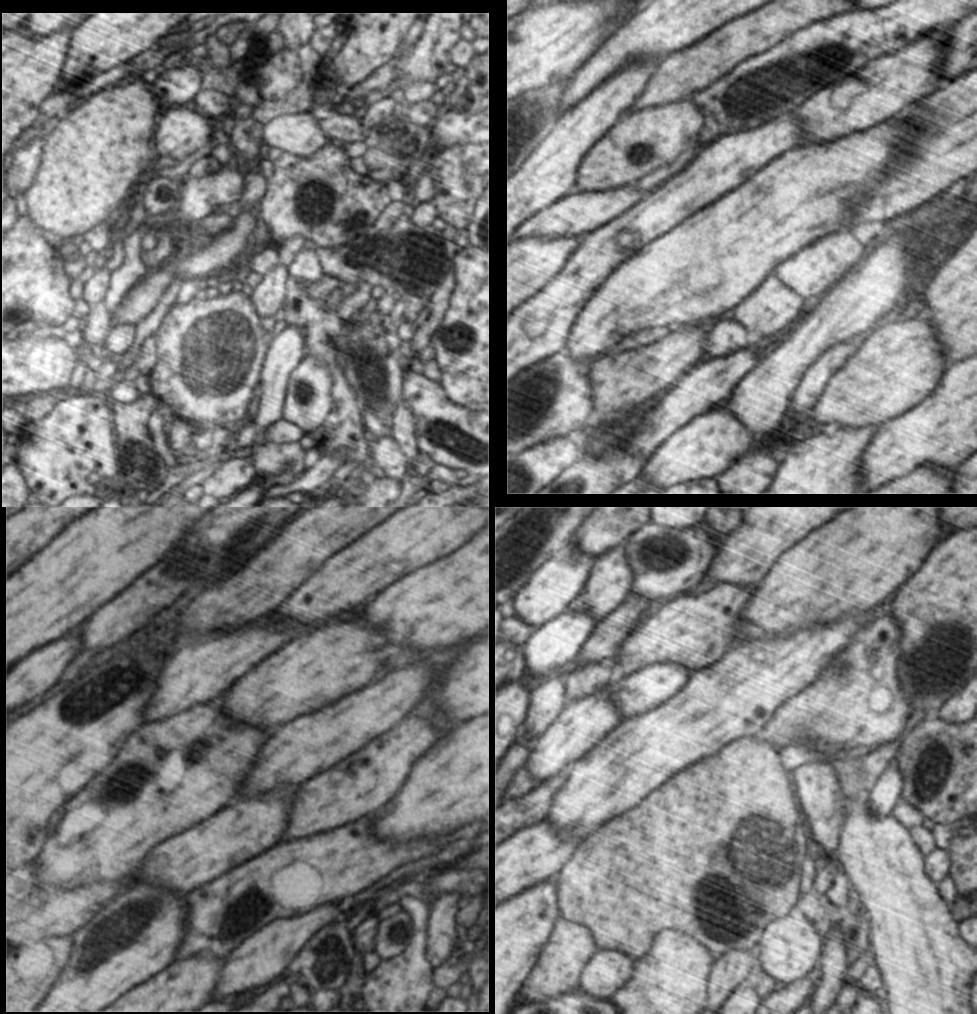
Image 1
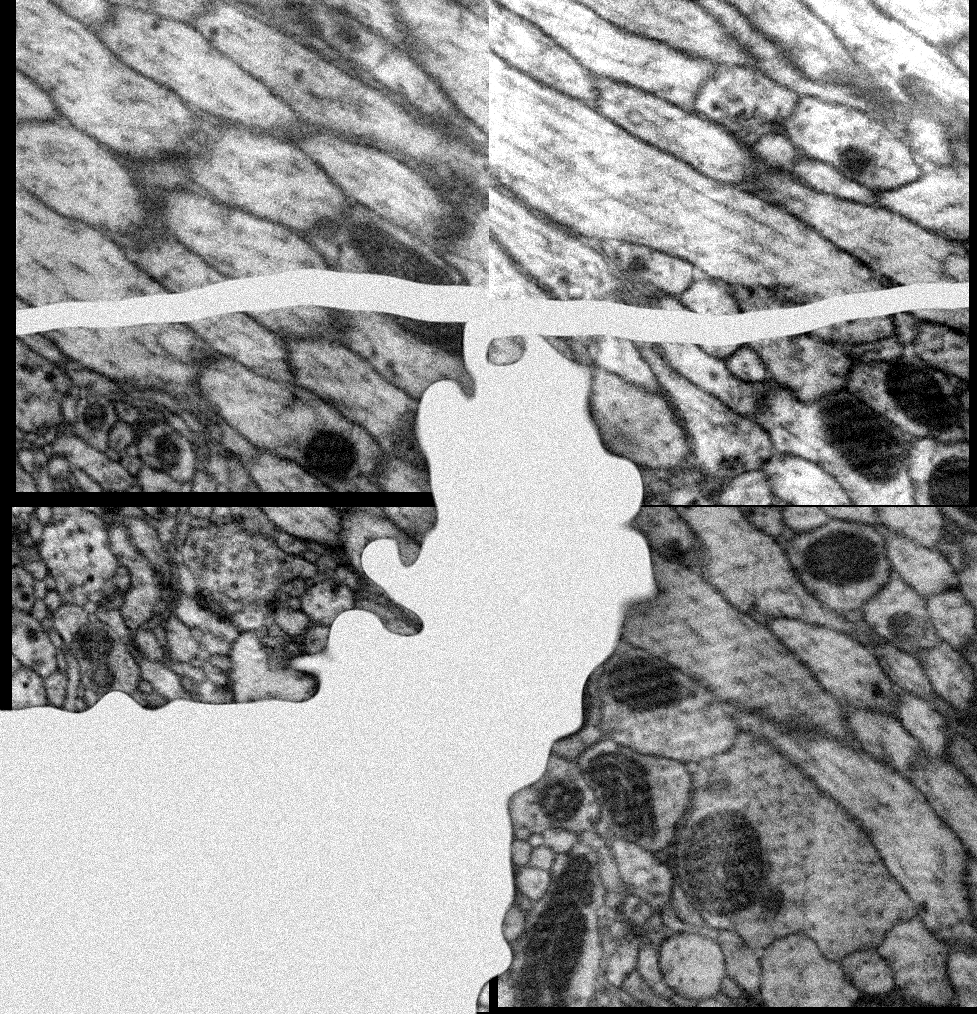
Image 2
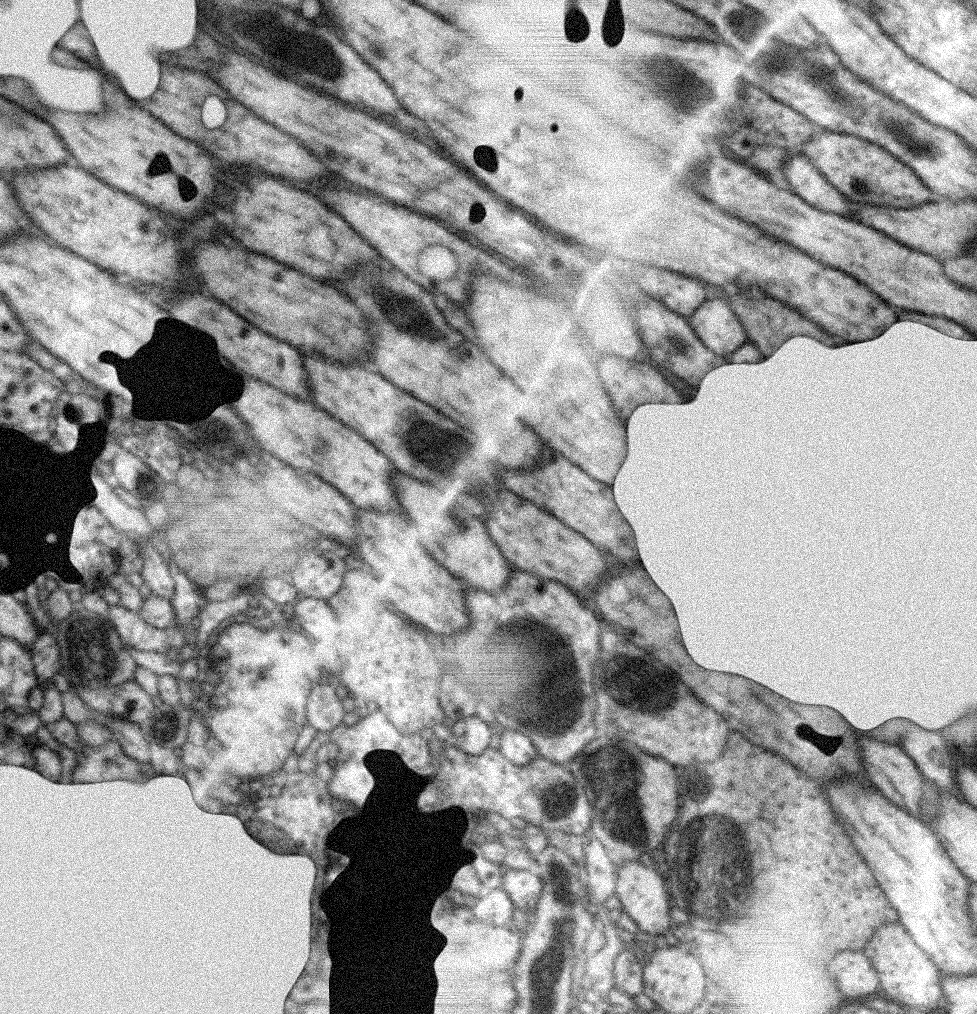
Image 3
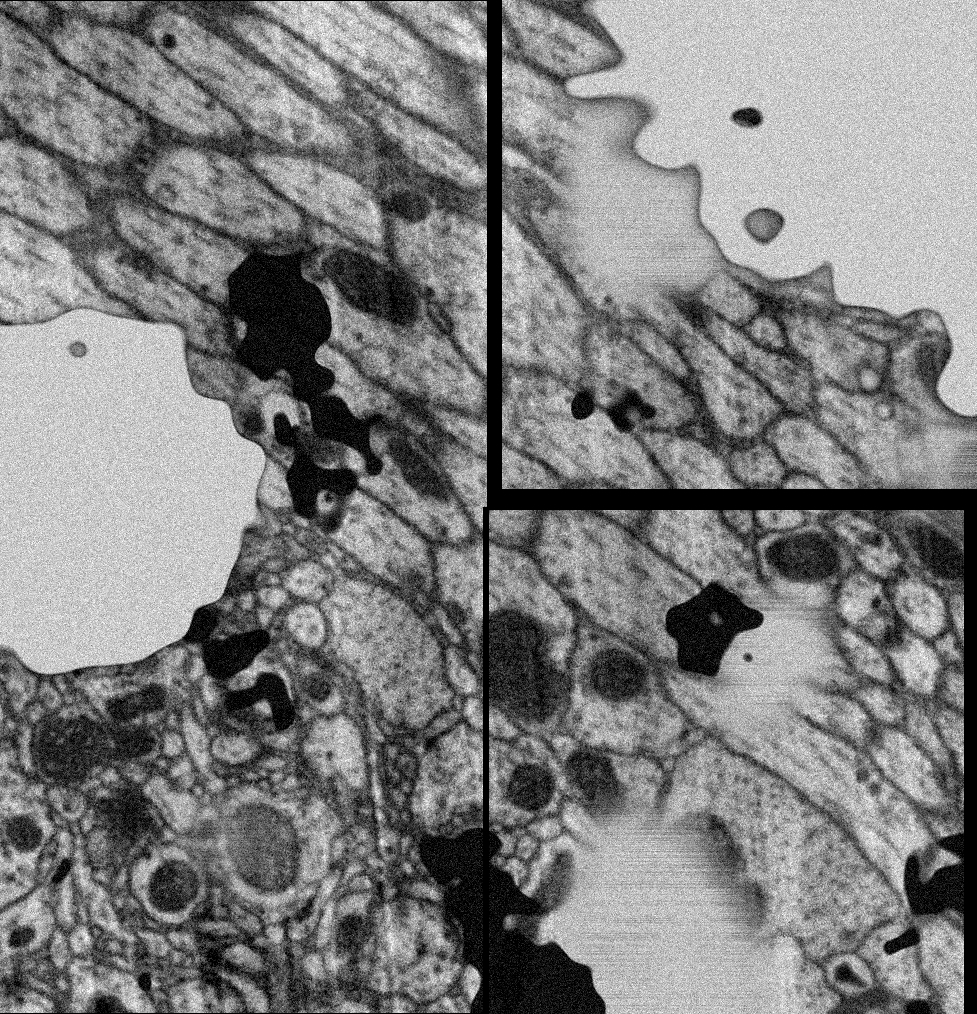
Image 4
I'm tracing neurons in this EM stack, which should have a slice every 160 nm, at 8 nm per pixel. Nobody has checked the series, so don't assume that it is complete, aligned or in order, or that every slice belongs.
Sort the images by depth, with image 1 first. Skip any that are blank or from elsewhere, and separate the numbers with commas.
1, 4, 2, 3

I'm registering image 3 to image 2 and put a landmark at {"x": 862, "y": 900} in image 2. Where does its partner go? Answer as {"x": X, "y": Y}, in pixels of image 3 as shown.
{"x": 849, "y": 903}

